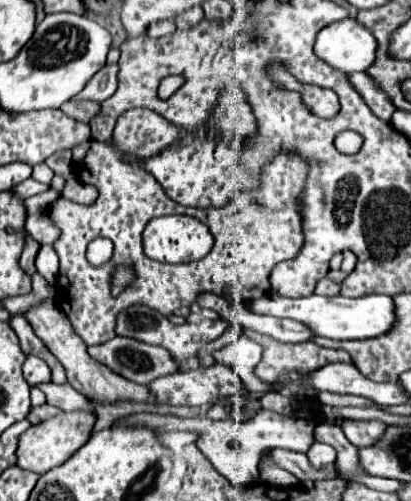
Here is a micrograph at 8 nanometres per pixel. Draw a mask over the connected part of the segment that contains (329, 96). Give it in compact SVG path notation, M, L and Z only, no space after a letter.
M326 89L326 107L307 107L312 113L319 117L334 117L340 110L338 96L330 89Z

